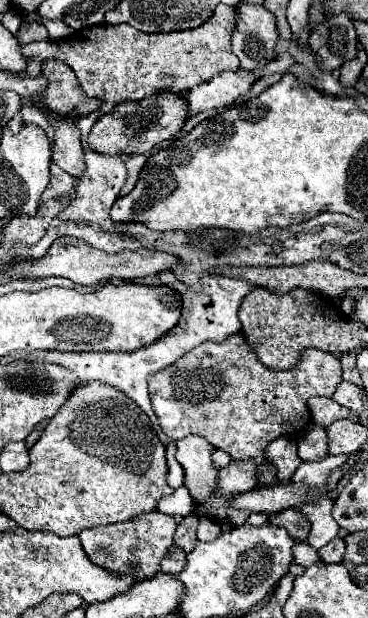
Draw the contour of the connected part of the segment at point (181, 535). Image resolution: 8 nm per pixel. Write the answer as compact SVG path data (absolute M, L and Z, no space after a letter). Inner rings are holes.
M189 515L189 517L183 517L181 523L177 525L177 531L175 531L175 545L179 545L183 551L193 551L195 549L195 543L197 543L197 525L199 525L199 517L197 515Z

